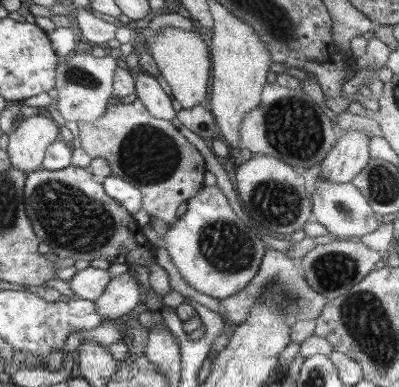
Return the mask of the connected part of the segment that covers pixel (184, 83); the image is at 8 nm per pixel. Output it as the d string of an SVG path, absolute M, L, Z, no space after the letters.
M162 27L154 32L152 41L148 42L146 47L161 73L161 81L183 108L194 109L206 101L210 77L213 77L213 56L210 55L208 43L197 32Z

